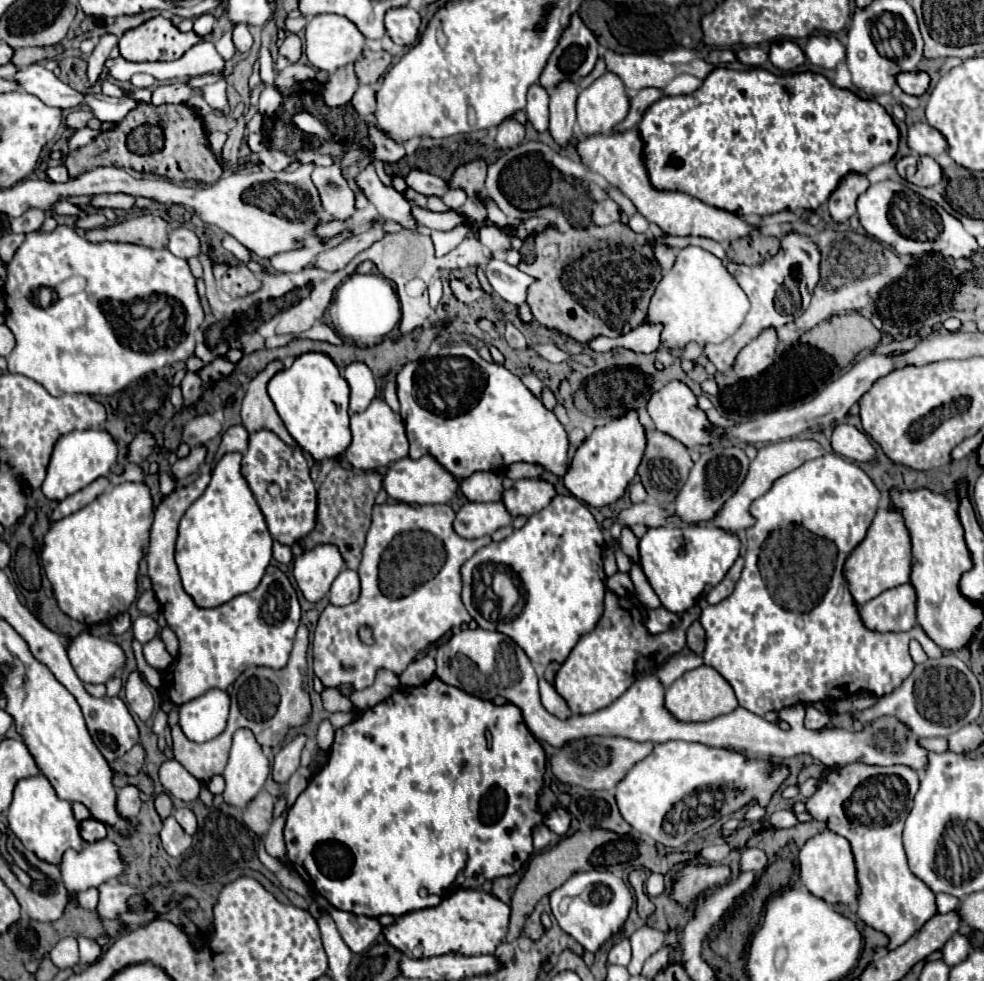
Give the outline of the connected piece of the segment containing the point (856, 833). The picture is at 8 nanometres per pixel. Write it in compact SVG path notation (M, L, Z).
M863 763L829 769L813 797L807 799L807 813L851 843L857 867L857 915L859 919L883 931L889 937L889 949L903 945L917 929L937 913L935 893L917 879L909 865L901 843L903 823L911 811L911 799L919 789L919 775L905 767L871 767Z

